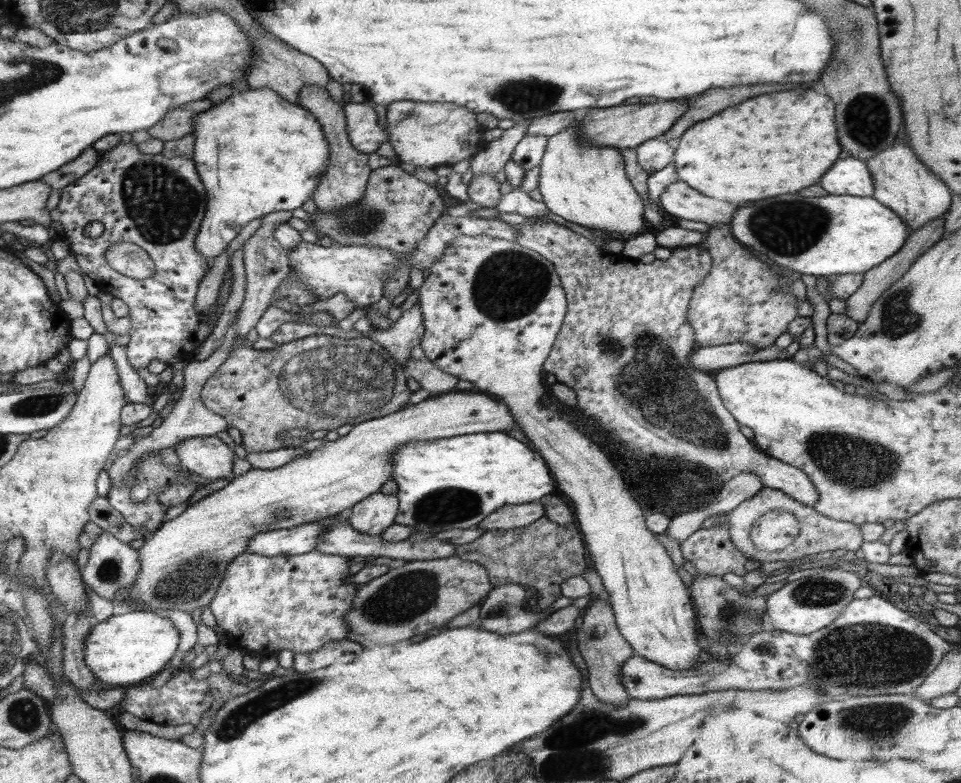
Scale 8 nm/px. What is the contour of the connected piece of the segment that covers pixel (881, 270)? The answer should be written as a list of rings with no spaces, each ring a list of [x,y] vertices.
[[[945,214],[929,220],[927,224],[923,224],[923,226],[917,228],[917,230],[911,230],[911,232],[909,232],[909,238],[905,240],[905,246],[903,246],[899,252],[895,252],[895,256],[887,258],[885,262],[881,262],[879,266],[871,268],[869,272],[865,272],[865,274],[861,276],[861,278],[863,278],[863,280],[861,280],[861,286],[857,288],[857,292],[853,292],[853,294],[845,300],[845,304],[847,304],[845,314],[847,314],[849,318],[853,318],[857,324],[863,324],[863,322],[867,320],[867,314],[869,314],[873,302],[875,302],[891,284],[895,284],[895,282],[909,270],[909,266],[911,266],[927,248],[931,248],[935,242],[939,242],[939,240],[943,238],[943,234],[945,234]]]

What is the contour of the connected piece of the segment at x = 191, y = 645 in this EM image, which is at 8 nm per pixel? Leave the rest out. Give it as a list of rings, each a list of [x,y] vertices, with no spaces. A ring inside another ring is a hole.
[[[153,610],[161,616],[167,616],[169,620],[173,620],[175,628],[181,632],[181,646],[177,648],[177,656],[173,656],[173,660],[169,660],[171,668],[175,672],[179,672],[183,668],[183,658],[187,656],[187,652],[197,648],[197,624],[193,622],[193,616],[189,612],[161,612],[161,610]]]

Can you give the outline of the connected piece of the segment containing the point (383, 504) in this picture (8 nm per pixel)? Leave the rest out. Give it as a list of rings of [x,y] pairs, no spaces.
[[[381,490],[361,500],[355,508],[351,508],[349,524],[365,534],[383,534],[393,526],[393,518],[397,516],[399,502],[395,494],[383,494]]]

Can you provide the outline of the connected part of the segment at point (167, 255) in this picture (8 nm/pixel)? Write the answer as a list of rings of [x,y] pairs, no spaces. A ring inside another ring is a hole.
[[[117,144],[109,152],[101,154],[99,166],[91,170],[89,176],[83,176],[77,182],[71,182],[61,190],[61,198],[57,208],[49,214],[51,220],[59,222],[63,226],[63,238],[69,242],[69,250],[75,254],[75,260],[79,264],[79,270],[85,278],[91,278],[101,290],[113,292],[129,306],[129,344],[125,348],[129,366],[139,372],[145,370],[151,362],[161,362],[165,366],[171,364],[171,360],[183,360],[183,362],[195,362],[195,350],[209,338],[211,328],[215,328],[211,322],[213,312],[219,302],[211,304],[207,312],[195,310],[195,290],[199,280],[205,276],[205,264],[207,258],[201,254],[199,248],[195,248],[195,238],[201,228],[201,216],[203,210],[207,210],[207,192],[203,192],[201,176],[195,172],[193,160],[187,158],[167,158],[163,154],[141,154],[135,144]],[[99,220],[105,228],[99,238],[87,238],[81,234],[81,228],[91,222]],[[113,242],[133,242],[139,244],[155,262],[155,272],[147,280],[129,280],[123,278],[117,270],[113,270],[105,258],[105,252],[109,250],[109,244]],[[195,332],[199,332],[199,344],[183,344],[187,338],[193,338]]]

